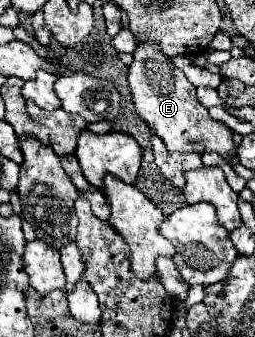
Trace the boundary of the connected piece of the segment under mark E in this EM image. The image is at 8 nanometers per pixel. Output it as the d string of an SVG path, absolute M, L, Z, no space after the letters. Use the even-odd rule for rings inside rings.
M138 43L132 57L134 61L128 67L132 101L138 115L166 143L168 151L216 151L224 159L230 159L234 149L232 131L224 123L210 119L208 109L196 99L196 87L172 63L172 59L166 57L156 43Z

